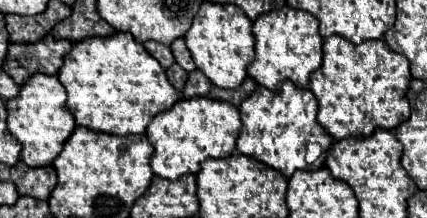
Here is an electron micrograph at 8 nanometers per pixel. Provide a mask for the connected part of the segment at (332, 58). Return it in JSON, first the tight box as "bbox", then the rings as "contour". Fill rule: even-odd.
{"bbox":[310,36,410,138],"contour":[[[330,36],[324,40],[324,62],[310,78],[310,90],[318,98],[318,122],[334,138],[362,138],[378,128],[394,130],[410,118],[406,92],[410,88],[410,62],[396,54],[384,40],[368,40],[362,46]]]}

